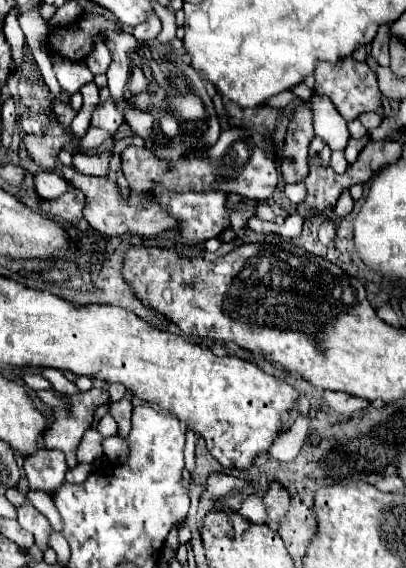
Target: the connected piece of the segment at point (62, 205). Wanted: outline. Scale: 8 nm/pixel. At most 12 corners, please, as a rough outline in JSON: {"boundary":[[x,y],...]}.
{"boundary":[[70,188],[58,200],[44,200],[44,212],[64,216],[78,232],[96,232],[84,220],[86,196]]}

